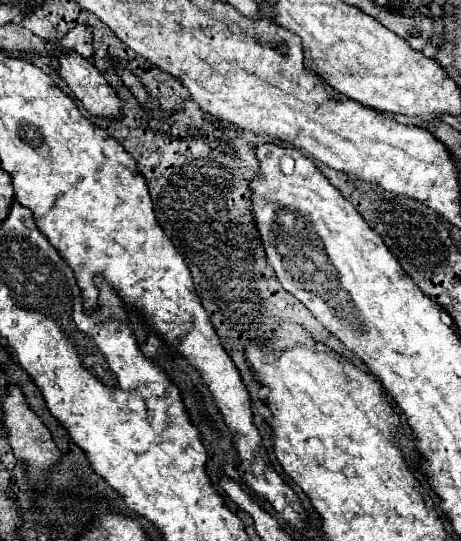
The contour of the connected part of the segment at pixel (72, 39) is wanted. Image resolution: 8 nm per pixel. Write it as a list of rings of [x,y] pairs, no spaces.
[[[77,25],[61,39],[61,45],[89,59],[93,55],[93,29],[87,25]]]

